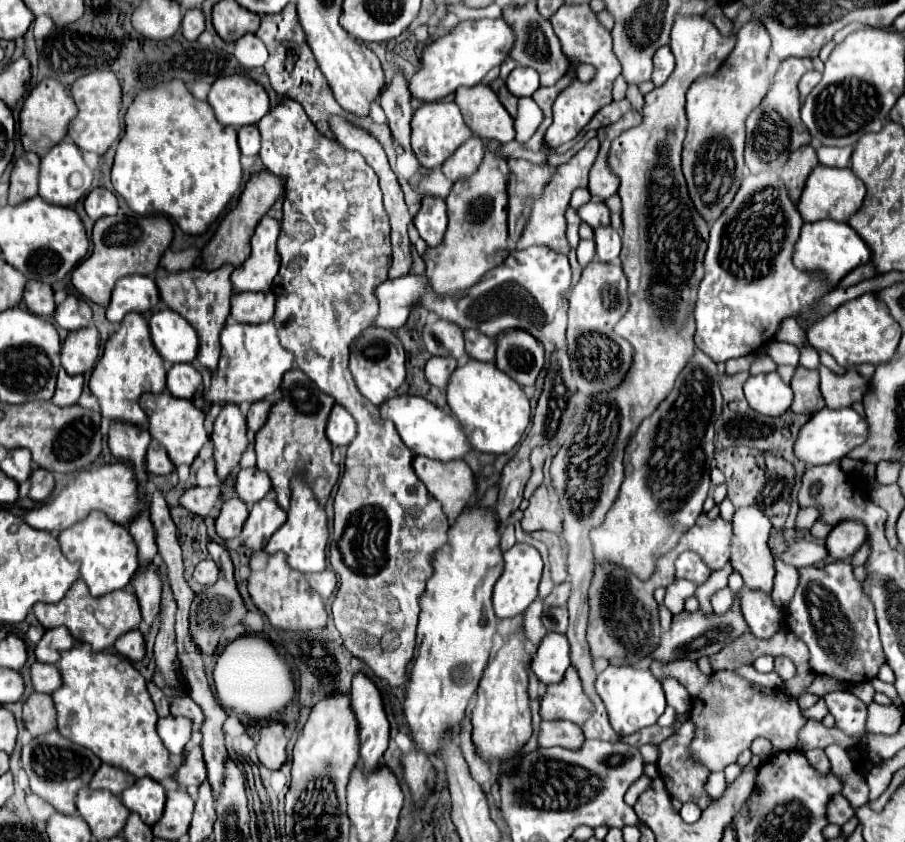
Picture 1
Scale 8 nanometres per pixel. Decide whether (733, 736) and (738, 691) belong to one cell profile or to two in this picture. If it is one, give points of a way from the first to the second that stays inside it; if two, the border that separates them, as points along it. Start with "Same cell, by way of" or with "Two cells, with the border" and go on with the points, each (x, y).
Same cell, by way of (732, 712)

